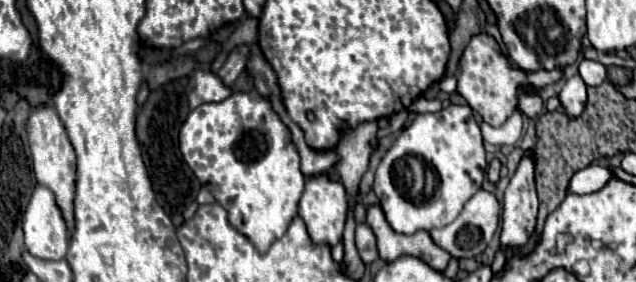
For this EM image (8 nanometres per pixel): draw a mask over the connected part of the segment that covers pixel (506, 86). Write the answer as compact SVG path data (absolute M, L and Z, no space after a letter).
M478 34L470 40L468 48L460 58L460 72L458 72L458 94L470 104L474 112L482 116L484 122L492 126L500 126L510 118L514 106L518 102L518 86L520 84L534 84L534 86L548 86L558 82L564 76L562 70L538 70L538 74L526 74L524 70L512 70L508 60L500 54L500 48L494 38L488 34Z

